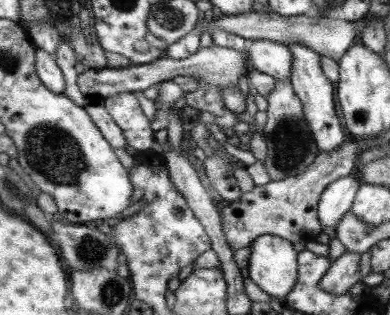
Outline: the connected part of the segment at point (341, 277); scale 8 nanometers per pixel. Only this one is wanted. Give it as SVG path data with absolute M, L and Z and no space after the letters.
M346 250L331 263L319 286L332 295L344 295L360 281L360 254Z

